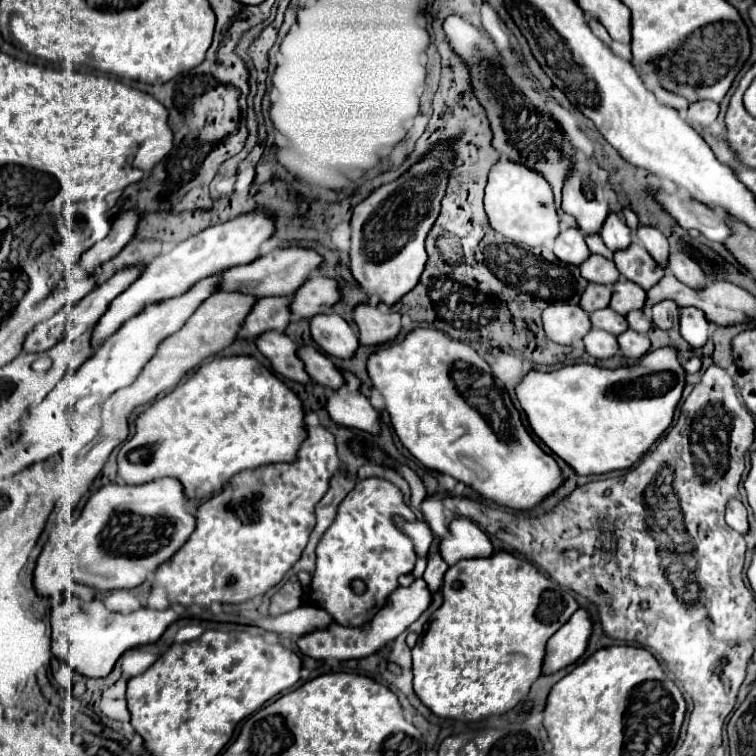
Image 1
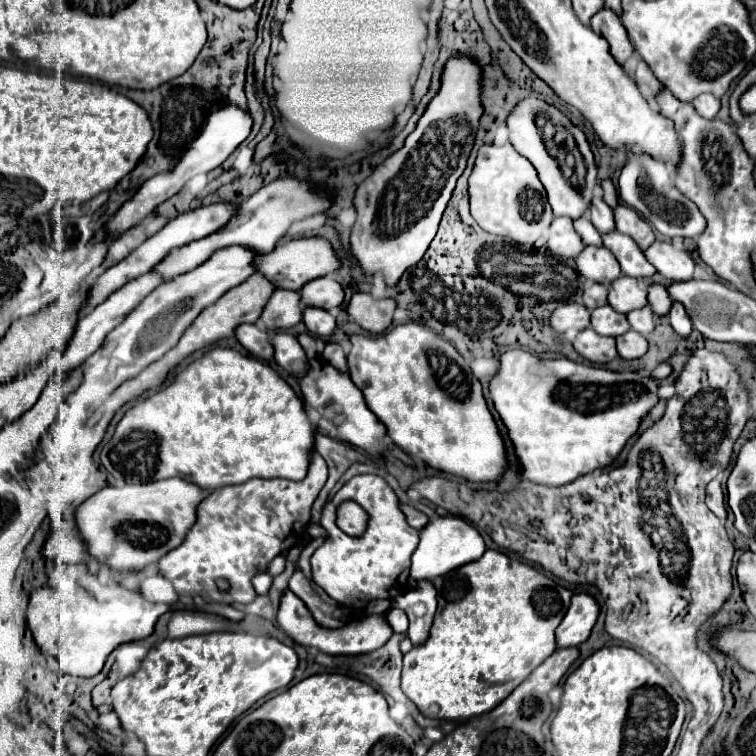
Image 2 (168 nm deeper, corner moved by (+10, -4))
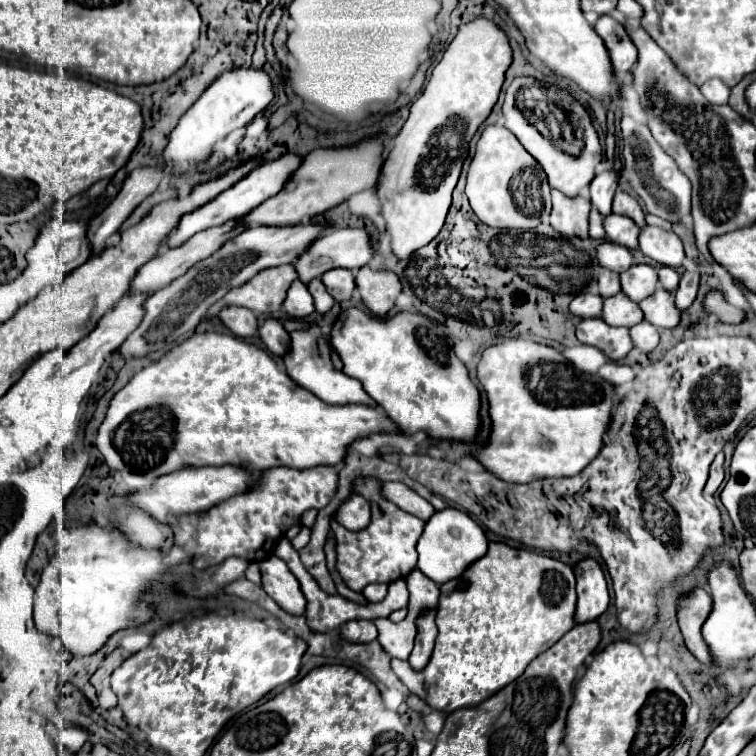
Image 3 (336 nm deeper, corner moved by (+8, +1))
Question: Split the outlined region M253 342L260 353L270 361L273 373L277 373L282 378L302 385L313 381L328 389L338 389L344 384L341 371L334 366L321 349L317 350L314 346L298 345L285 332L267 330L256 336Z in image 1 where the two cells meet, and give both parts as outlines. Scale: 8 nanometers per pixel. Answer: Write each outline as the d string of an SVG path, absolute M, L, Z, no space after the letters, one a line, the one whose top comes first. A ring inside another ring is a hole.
M267 330L256 336L253 342L260 353L270 361L273 373L302 385L311 382L304 363L298 359L298 344L285 332Z
M298 345L297 355L298 359L304 363L304 369L311 381L328 389L338 389L344 384L341 371L334 366L321 349L317 350L314 346Z

